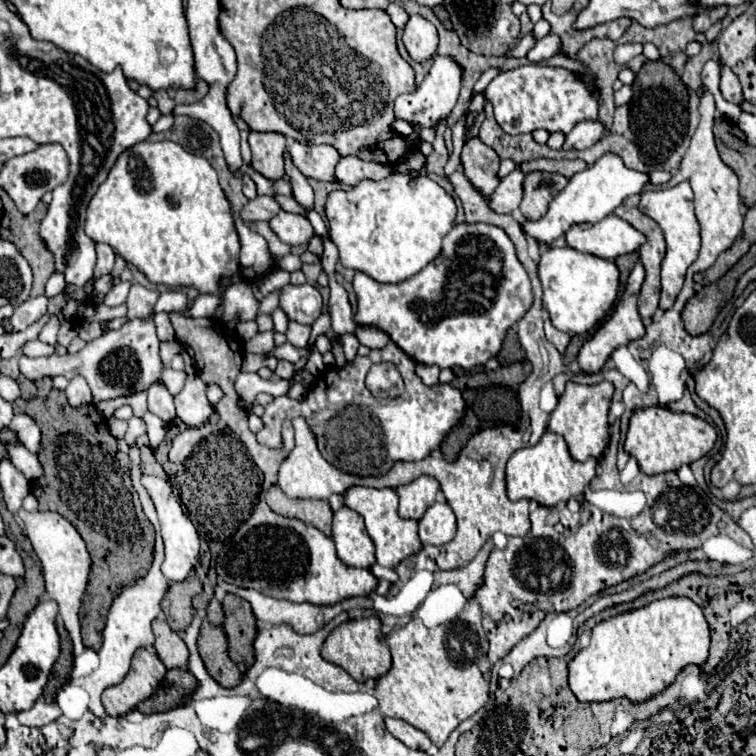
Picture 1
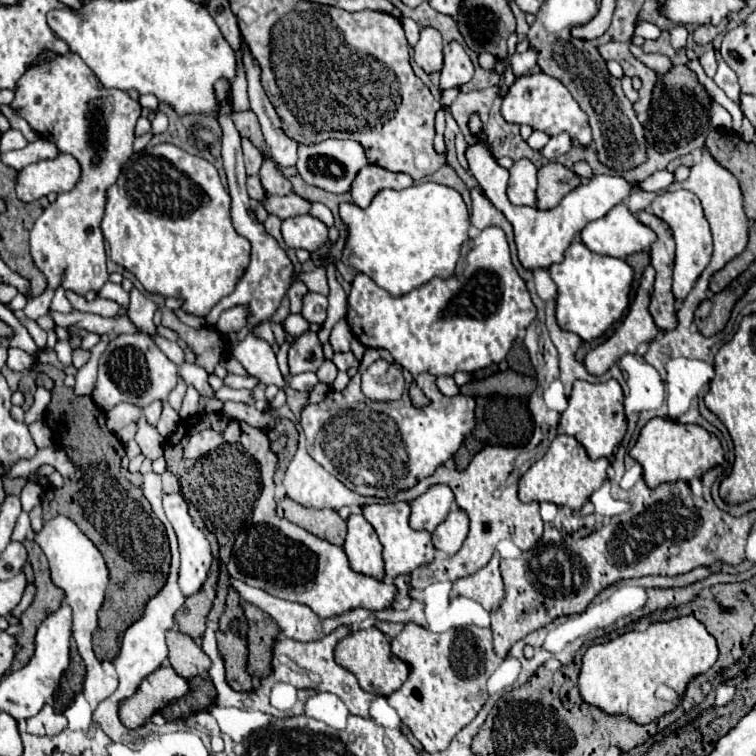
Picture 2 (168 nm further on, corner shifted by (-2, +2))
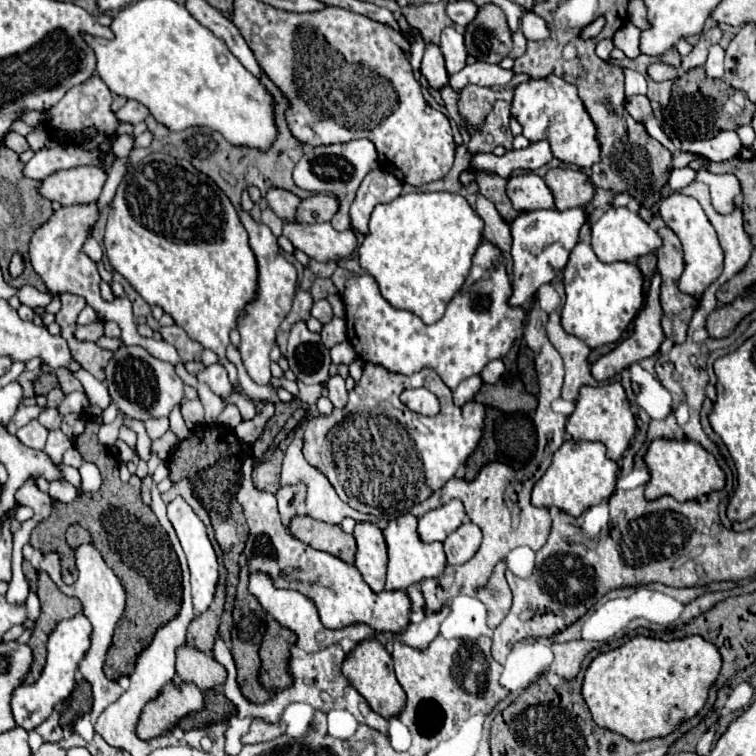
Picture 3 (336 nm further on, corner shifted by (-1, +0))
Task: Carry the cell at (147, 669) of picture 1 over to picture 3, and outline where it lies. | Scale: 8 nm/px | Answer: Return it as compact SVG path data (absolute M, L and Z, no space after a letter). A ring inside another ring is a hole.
M172 680L160 690L156 698L152 698L144 706L136 726L136 734L142 740L156 738L164 730L174 726L182 716L202 710L202 706L204 706L204 696L194 684Z

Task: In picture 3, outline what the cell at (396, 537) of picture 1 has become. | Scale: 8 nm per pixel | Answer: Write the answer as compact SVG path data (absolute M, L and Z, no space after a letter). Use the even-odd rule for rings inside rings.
M402 514L394 520L388 520L388 526L382 530L388 544L388 580L386 590L406 590L410 584L416 584L424 578L436 578L446 564L446 556L440 542L422 542L416 534L416 516Z

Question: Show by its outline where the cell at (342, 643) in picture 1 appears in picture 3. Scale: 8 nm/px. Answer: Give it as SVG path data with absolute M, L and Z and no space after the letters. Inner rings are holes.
M376 638L358 642L356 648L346 656L346 660L342 664L342 672L350 680L350 684L368 700L370 708L374 712L378 712L380 716L384 716L384 718L396 716L402 710L402 704L406 704L406 694L394 674L392 656L384 648L384 644L380 644Z

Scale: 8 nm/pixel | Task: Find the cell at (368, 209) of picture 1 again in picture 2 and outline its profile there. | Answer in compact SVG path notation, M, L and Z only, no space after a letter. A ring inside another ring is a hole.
M423 182L413 184L405 190L381 190L367 210L361 210L355 204L343 202L339 206L343 222L349 226L349 238L343 252L343 262L355 266L359 272L367 274L379 288L387 290L391 296L403 296L419 286L431 282L431 278L451 278L455 272L457 260L461 256L463 242L469 240L469 210L461 194L449 186Z

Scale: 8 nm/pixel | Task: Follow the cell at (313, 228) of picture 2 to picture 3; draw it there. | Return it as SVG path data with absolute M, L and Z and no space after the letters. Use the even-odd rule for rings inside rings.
M286 222L284 236L294 244L296 250L306 252L312 260L324 262L334 258L350 256L358 244L352 230L336 232L330 222L324 224L302 224Z

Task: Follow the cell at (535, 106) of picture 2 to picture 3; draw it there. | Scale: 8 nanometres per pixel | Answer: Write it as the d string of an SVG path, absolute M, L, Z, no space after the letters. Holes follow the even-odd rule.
M546 76L518 84L512 100L512 116L522 124L524 136L530 142L550 140L554 144L552 150L556 158L572 162L584 170L590 170L590 166L598 162L600 148L596 142L596 126L584 110L576 88L562 78Z

